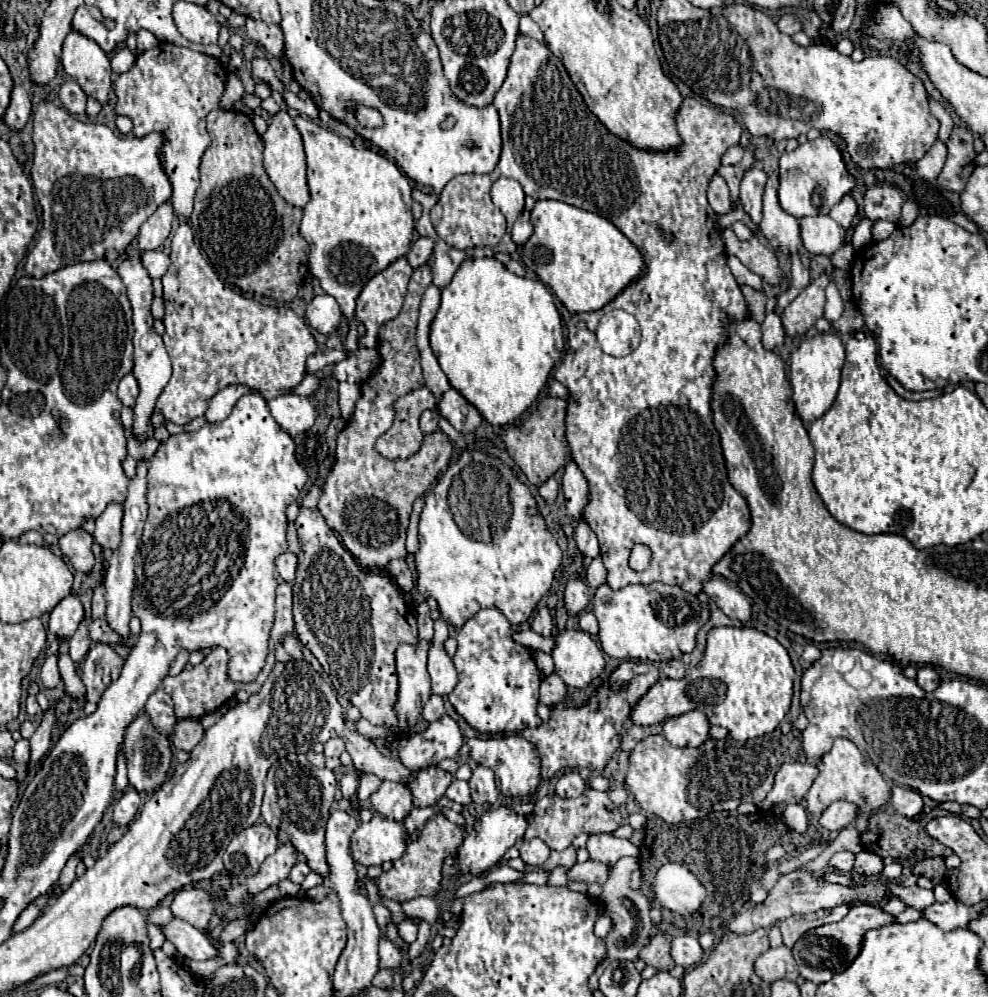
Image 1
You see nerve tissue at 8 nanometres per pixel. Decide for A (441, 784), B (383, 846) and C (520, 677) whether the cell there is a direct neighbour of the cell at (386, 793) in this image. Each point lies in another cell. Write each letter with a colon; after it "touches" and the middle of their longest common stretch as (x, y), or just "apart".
A: touches (411, 793)
B: touches (387, 818)
C: apart

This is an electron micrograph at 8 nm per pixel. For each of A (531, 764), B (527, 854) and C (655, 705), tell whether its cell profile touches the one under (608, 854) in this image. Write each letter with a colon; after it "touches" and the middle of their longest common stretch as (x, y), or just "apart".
A: apart
B: apart
C: apart

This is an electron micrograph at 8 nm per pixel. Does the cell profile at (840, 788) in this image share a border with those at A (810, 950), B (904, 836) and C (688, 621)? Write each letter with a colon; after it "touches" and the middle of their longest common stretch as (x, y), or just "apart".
A: apart
B: touches (870, 814)
C: apart

